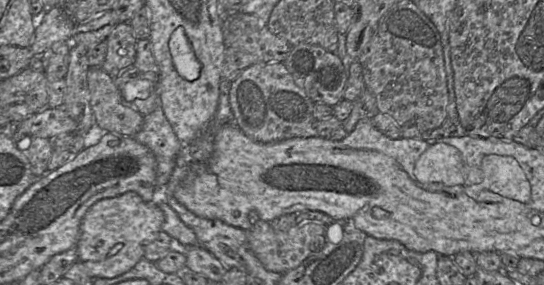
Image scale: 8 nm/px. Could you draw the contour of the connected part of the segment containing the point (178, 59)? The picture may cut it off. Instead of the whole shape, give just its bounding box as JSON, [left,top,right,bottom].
[169,27,200,80]

